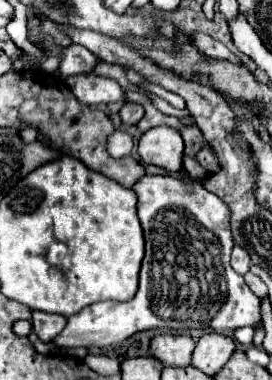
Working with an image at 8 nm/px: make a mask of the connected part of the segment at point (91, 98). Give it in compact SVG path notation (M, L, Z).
M72 76L66 78L68 86L72 88L72 92L78 96L80 102L84 104L108 104L108 102L126 102L126 94L120 88L120 84L116 80L104 78L104 76Z

